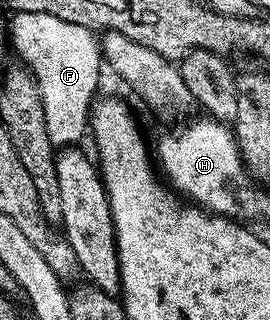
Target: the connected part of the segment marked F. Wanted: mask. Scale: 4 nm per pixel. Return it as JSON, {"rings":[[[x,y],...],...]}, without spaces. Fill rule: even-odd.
{"rings":[[[70,22],[62,28],[62,32],[58,24],[54,54],[46,60],[32,58],[32,62],[25,62],[24,65],[38,81],[48,136],[53,140],[55,147],[70,148],[81,143],[78,141],[88,134],[92,103],[99,93],[97,92],[98,77],[101,76],[102,70],[104,71],[104,59],[95,31],[86,26],[74,28],[74,38],[72,38]],[[66,32],[68,32],[68,40],[66,40]]]}

